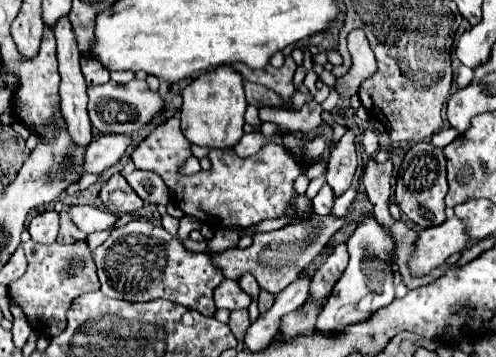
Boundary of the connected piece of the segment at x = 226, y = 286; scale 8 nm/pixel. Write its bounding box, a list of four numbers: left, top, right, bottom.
[214,280,252,310]

